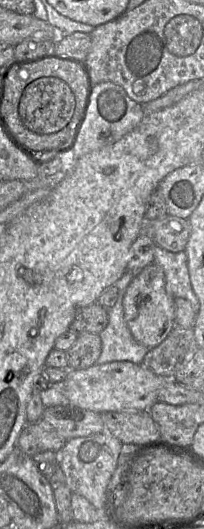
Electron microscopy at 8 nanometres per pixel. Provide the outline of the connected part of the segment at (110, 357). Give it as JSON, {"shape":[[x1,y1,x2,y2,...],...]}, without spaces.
{"shape":[[126,271,116,282,118,296,115,304,109,308,107,326,99,333,102,350,98,364,113,361,129,361,142,364,148,348,138,343,132,336,124,319,123,299,125,292,135,275]]}

